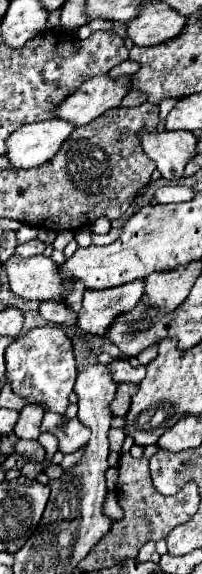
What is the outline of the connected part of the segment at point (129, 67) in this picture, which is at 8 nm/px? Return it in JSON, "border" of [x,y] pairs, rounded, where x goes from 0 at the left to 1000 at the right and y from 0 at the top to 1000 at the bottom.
{"border":[[[619,105],[599,115],[569,115],[569,118],[540,125],[540,132],[559,132],[559,136],[579,136],[589,129],[599,129],[599,132],[649,132],[649,129],[678,125],[678,115],[688,115],[688,111],[668,111],[668,108],[649,108],[649,105]]]}

